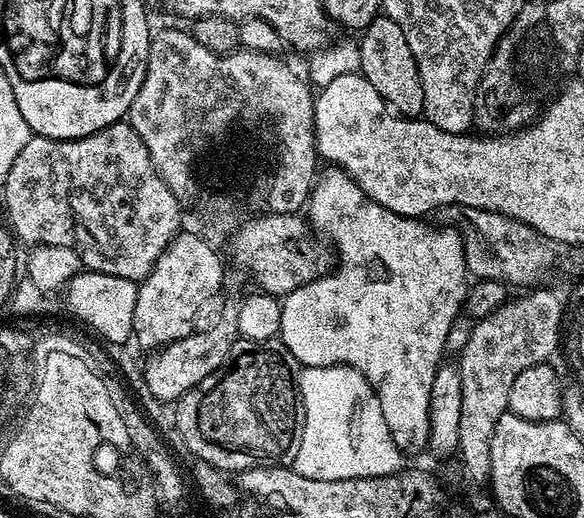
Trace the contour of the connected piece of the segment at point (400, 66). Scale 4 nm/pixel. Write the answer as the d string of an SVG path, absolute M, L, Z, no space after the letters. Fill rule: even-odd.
M378 16L358 38L361 50L361 68L370 84L374 84L378 96L401 118L420 118L424 112L422 80L418 76L418 64L414 64L414 52L402 33L402 28L386 16Z

